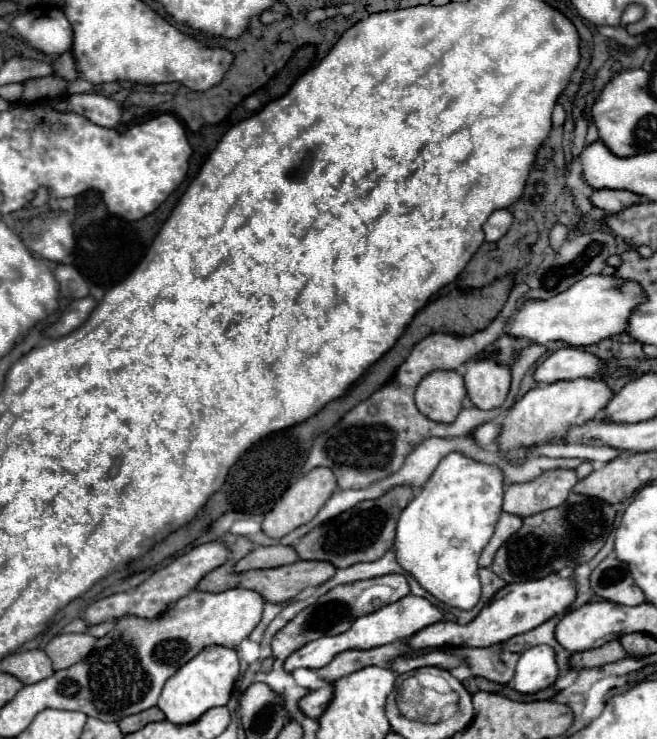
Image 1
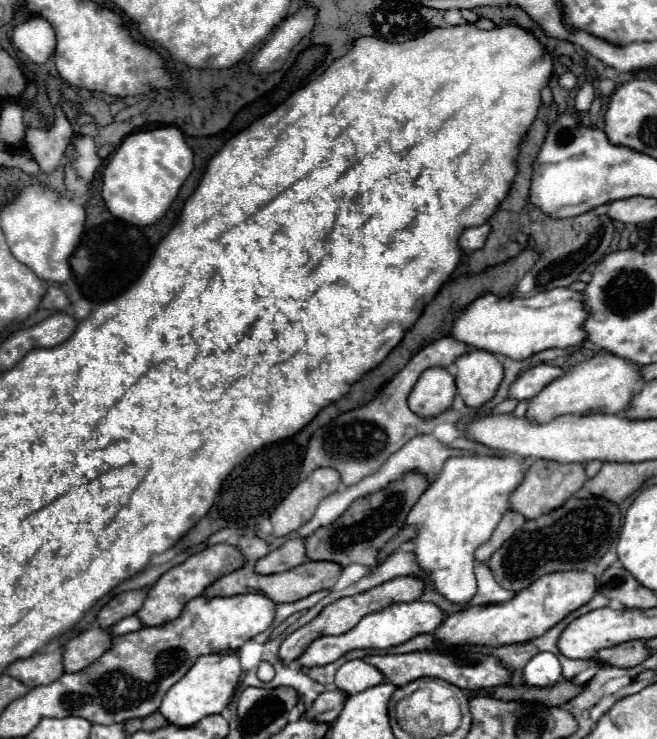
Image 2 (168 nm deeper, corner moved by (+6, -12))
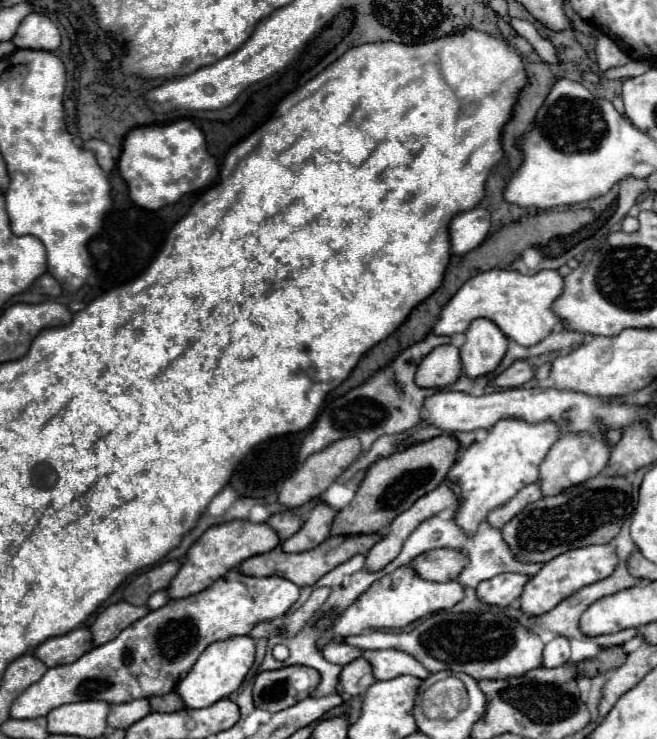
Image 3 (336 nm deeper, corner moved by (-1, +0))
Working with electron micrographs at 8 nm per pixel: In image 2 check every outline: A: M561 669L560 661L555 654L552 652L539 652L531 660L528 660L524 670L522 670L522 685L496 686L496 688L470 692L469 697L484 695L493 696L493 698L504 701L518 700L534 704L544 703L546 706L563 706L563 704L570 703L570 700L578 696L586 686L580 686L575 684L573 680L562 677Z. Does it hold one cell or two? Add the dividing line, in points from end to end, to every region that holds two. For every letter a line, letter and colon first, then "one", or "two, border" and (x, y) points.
A: two, border (562, 678), (547, 686), (528, 685), (523, 682)

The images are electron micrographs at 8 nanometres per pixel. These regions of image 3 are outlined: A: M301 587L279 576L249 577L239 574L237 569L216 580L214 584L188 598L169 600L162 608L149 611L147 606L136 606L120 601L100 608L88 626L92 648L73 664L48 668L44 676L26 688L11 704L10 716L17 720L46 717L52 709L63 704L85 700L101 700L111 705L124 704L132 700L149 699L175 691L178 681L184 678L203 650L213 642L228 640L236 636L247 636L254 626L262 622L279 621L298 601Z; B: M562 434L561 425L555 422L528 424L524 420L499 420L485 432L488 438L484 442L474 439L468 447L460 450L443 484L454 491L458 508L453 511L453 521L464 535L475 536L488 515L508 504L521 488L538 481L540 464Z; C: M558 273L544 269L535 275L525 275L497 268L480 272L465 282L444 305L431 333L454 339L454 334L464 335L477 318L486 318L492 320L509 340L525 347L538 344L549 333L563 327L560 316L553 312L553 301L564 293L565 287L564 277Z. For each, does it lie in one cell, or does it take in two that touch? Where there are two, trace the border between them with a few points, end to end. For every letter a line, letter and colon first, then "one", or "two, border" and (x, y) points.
A: two, border (148, 610), (144, 615), (124, 627), (112, 639), (92, 647)
B: one
C: one

